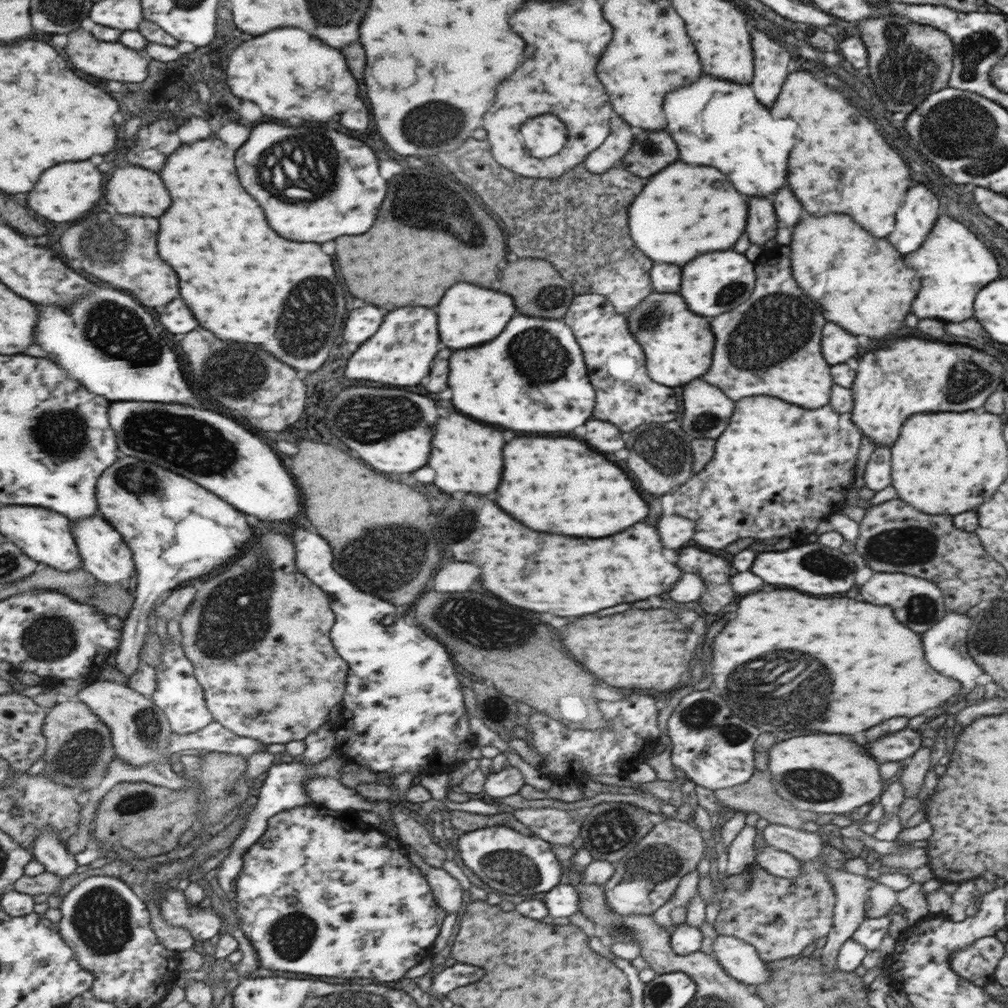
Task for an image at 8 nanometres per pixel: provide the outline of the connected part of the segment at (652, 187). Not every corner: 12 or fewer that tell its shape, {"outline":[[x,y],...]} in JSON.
{"outline":[[675,162],[629,210],[633,242],[683,266],[731,248],[747,202]]}

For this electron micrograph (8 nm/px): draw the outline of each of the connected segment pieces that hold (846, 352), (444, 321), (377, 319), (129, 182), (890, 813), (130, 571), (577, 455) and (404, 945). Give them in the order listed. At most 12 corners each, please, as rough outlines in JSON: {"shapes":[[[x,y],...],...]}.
{"shapes":[[[829,322],[821,334],[825,362],[841,364],[857,354],[857,340]],[[465,282],[435,306],[451,350],[493,340],[509,296]],[[383,308],[353,310],[345,330],[347,342],[365,342],[375,334]],[[117,168],[107,198],[121,214],[161,218],[173,204],[163,178]],[[887,786],[879,804],[883,816],[873,838],[891,842],[901,834],[903,786]],[[103,518],[77,522],[85,572],[127,586],[137,562]],[[513,438],[505,486],[531,530],[605,538],[649,508],[571,438]],[[355,810],[269,820],[237,878],[263,968],[401,980],[447,912]]]}

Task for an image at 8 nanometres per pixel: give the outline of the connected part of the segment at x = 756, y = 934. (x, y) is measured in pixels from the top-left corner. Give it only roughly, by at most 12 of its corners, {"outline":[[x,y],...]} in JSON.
{"outline":[[819,864],[759,868],[723,892],[715,930],[769,962],[833,930],[837,892]]}

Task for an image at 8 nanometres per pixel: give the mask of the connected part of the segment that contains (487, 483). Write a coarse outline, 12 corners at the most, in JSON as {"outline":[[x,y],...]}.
{"outline":[[441,418],[433,484],[493,492],[501,478],[499,430]]}

